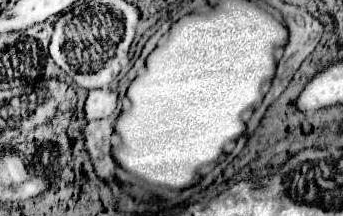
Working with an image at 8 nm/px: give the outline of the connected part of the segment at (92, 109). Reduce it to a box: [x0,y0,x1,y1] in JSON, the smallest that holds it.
[84,90,118,122]

